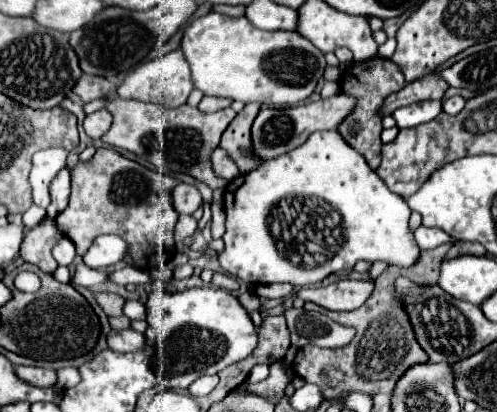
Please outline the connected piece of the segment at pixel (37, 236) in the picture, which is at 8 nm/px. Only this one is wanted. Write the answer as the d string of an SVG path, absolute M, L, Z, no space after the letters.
M45 219L39 227L27 231L21 243L21 257L27 263L37 265L43 273L53 273L57 269L57 261L51 255L53 245L63 237L55 219Z

